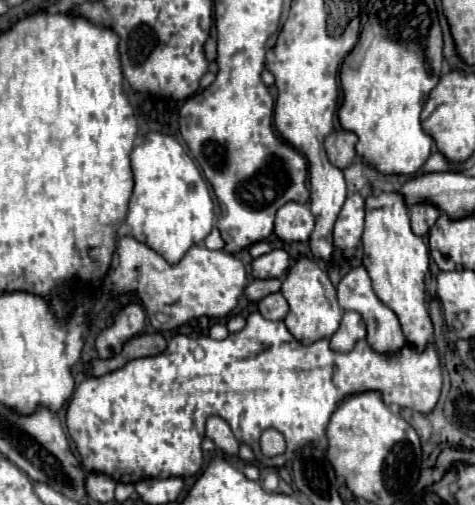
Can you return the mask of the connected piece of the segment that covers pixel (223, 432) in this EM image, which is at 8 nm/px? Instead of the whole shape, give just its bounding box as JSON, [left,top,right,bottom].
[206,416,238,456]

